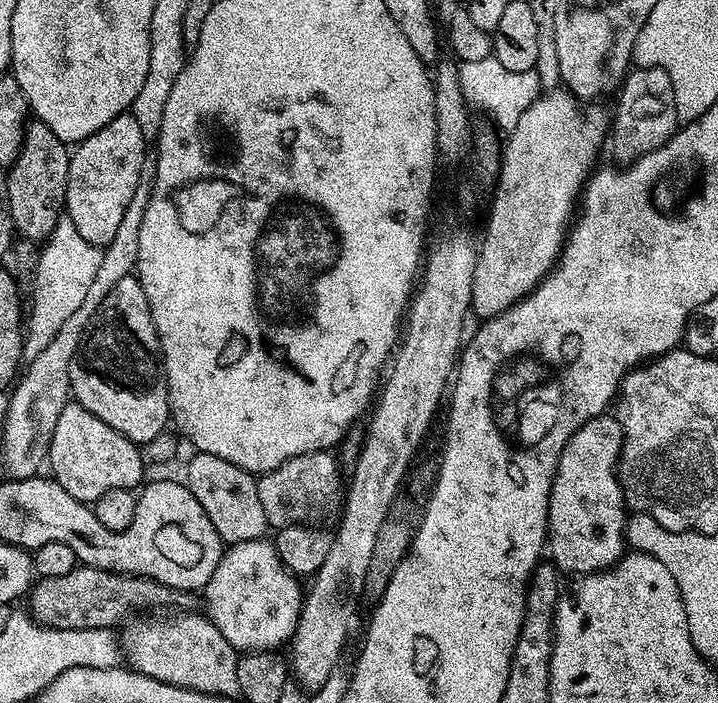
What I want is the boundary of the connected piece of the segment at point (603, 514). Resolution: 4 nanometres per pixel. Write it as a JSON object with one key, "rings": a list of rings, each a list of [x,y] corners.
{"rings":[[[615,415],[587,420],[562,450],[548,499],[548,538],[551,563],[561,573],[602,572],[626,552],[626,505],[618,479],[624,435]]]}

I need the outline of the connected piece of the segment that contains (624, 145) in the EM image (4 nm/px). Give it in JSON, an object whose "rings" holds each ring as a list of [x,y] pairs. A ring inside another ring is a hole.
{"rings":[[[633,67],[624,77],[615,100],[616,113],[613,111],[610,116],[610,148],[612,144],[612,156],[621,160],[621,165],[627,166],[658,150],[676,133],[678,121],[674,90],[670,86],[670,74],[666,74],[666,70]]]}

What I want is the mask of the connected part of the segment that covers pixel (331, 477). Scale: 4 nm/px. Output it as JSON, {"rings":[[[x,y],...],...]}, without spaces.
{"rings":[[[328,450],[298,454],[256,480],[258,502],[262,502],[262,510],[273,529],[311,521],[316,508],[322,507],[335,494],[340,484],[340,468],[332,455]]]}

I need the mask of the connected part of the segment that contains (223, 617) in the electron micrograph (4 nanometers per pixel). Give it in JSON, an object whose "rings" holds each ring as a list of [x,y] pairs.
{"rings":[[[271,539],[238,542],[231,545],[220,557],[218,566],[214,566],[210,582],[202,589],[204,604],[208,607],[206,615],[218,630],[222,630],[222,638],[226,638],[226,642],[230,642],[230,646],[234,646],[241,653],[270,652],[279,649],[279,644],[287,645],[296,632],[302,603],[300,584],[301,581],[284,567]]]}

